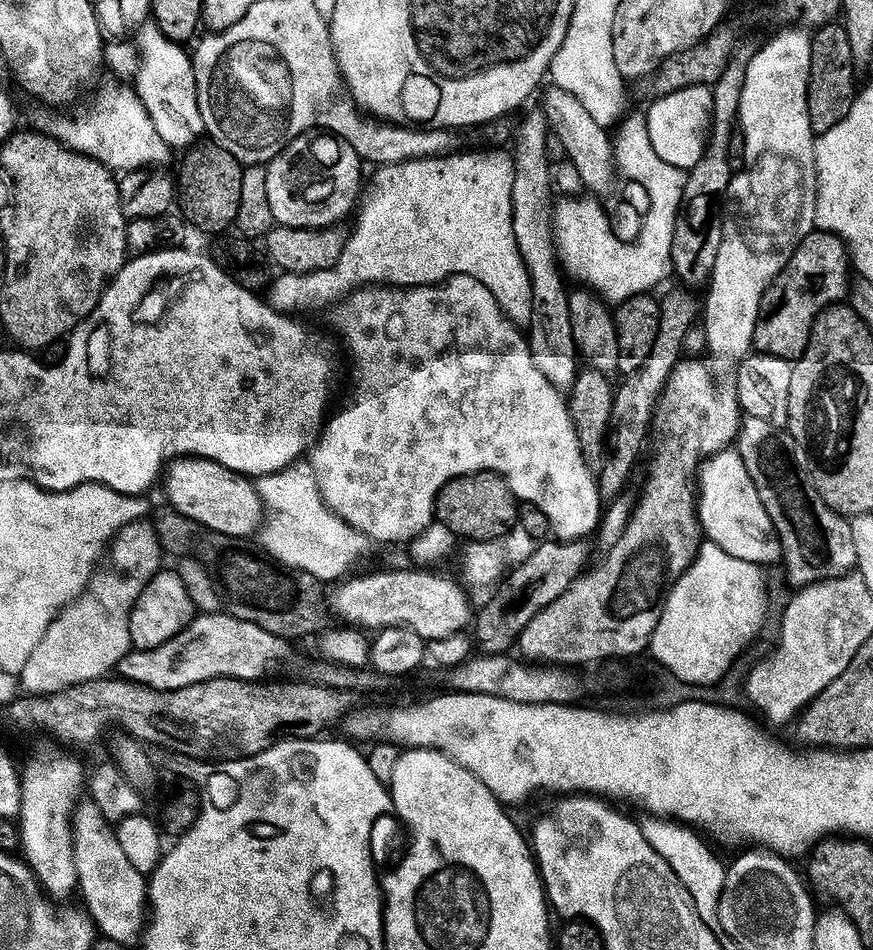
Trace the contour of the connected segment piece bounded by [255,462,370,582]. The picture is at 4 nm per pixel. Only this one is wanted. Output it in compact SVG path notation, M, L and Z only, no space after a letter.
M311 463L287 464L282 470L265 473L255 485L266 513L258 532L259 543L288 568L314 574L321 582L335 581L345 575L344 567L370 546L363 532L352 528L321 498Z

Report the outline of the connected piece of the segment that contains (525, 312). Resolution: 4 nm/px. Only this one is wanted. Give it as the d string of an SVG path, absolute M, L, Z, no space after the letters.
M500 152L486 156L456 156L404 160L381 164L372 176L372 189L367 189L359 209L356 229L348 232L348 241L338 254L338 262L317 272L280 272L269 283L266 299L275 312L299 313L299 308L312 308L319 300L343 298L361 286L411 286L439 284L446 276L466 274L478 278L498 302L498 306L518 326L529 323L528 271L523 259L514 250L512 235L512 178L513 161Z

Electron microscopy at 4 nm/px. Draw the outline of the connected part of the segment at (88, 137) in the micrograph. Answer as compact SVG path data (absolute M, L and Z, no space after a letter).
M128 82L114 83L118 84L102 85L92 105L73 116L63 116L60 110L44 110L46 112L37 118L35 127L47 136L61 140L75 152L82 152L120 174L148 170L160 166L156 164L166 163L170 147L154 128L154 122L140 101L135 87Z

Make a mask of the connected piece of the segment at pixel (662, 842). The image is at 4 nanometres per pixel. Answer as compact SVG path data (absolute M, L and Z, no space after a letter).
M671 818L644 819L648 820L641 819L639 826L646 842L650 842L650 846L654 846L654 850L658 854L662 854L662 858L666 858L670 870L674 870L674 874L678 874L678 878L682 882L682 886L686 886L686 890L690 894L702 922L706 922L706 926L710 926L712 932L719 933L718 902L724 889L725 861L720 861L708 849L707 842L703 840L705 837L699 831Z

